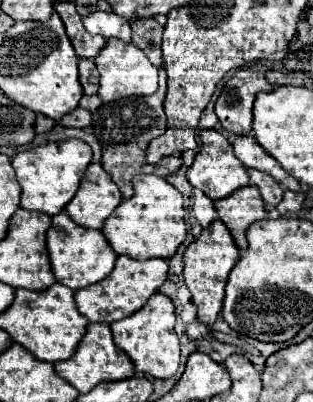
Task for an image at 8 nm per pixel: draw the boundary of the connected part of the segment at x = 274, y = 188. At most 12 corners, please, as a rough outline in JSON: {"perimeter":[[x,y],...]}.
{"perimeter":[[249,170],[251,184],[267,204],[277,206],[283,186],[269,174]]}

